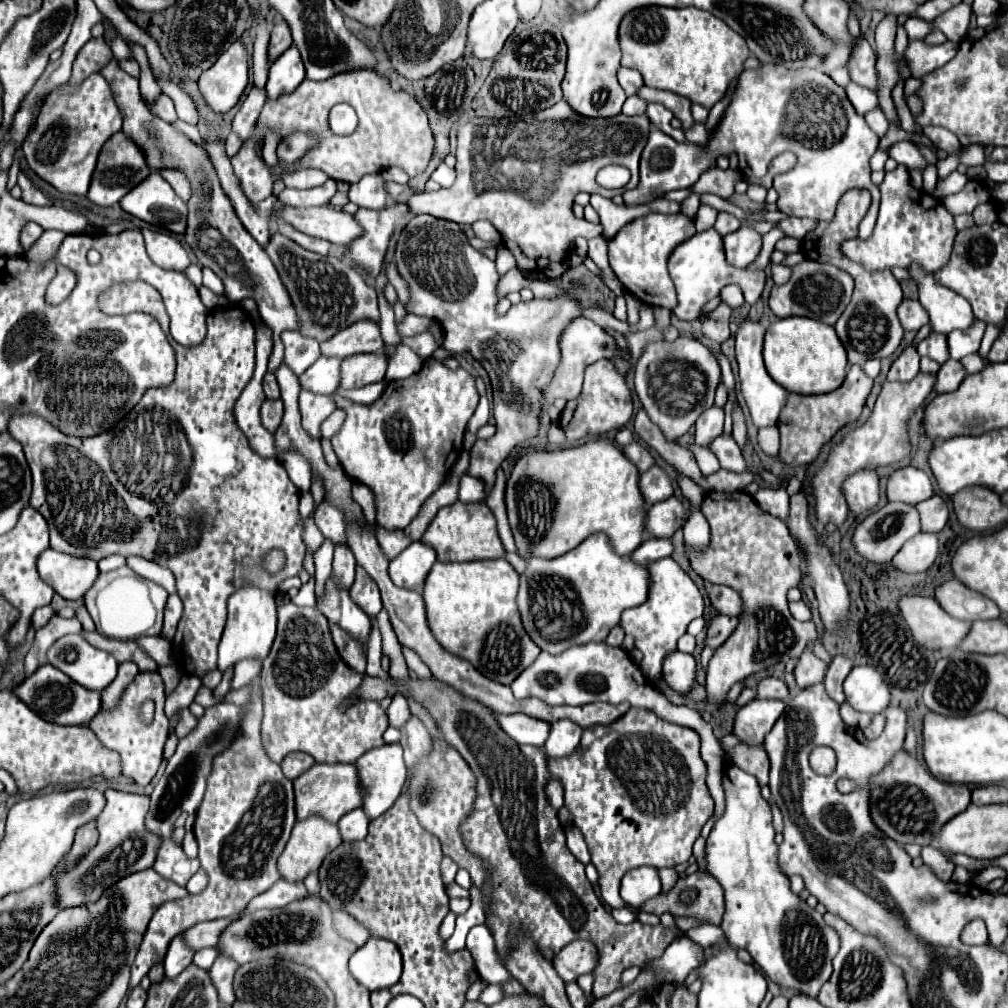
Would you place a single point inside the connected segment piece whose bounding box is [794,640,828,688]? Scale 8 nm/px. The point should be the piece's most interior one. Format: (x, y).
(809, 670)

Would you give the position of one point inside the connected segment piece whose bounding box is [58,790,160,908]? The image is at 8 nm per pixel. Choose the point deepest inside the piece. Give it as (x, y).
(124, 846)

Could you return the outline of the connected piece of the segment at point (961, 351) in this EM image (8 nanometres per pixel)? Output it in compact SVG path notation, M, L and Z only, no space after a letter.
M976 318L976 322L966 328L966 330L954 330L948 336L948 348L950 348L950 358L964 358L968 354L978 352L980 348L980 340L984 336L984 328L986 324L982 324L982 320Z

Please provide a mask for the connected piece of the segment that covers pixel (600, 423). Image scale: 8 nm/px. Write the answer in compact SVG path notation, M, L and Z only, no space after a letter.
M596 362L586 372L580 396L566 404L566 410L562 412L560 418L560 426L568 438L568 444L574 446L590 436L600 436L614 428L620 430L630 418L632 418L632 392L626 384L624 374L620 374L614 364Z

